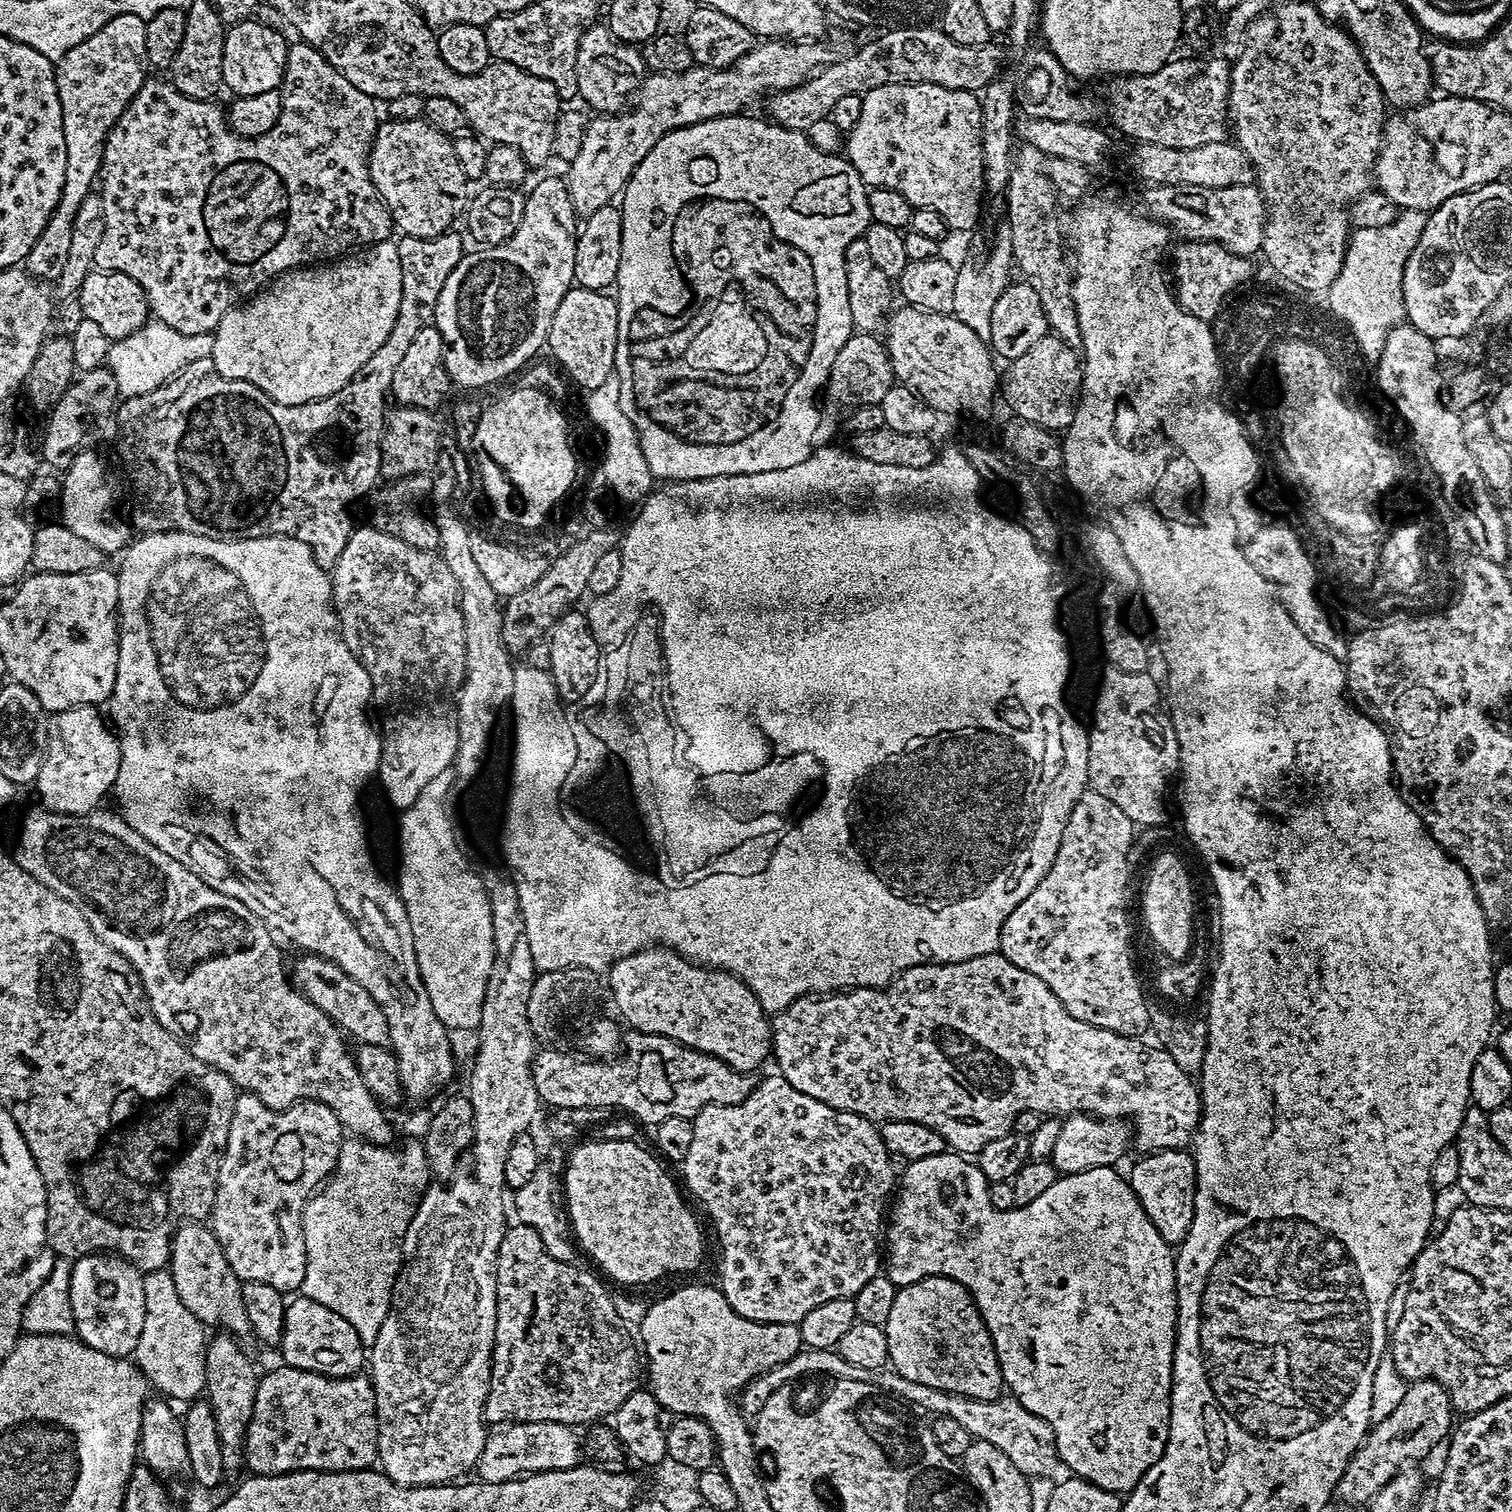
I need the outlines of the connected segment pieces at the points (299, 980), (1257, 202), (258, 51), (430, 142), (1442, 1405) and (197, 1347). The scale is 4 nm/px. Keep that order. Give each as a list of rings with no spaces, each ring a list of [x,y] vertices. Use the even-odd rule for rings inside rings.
[[[312,953],[300,956],[290,968],[290,978],[297,989],[335,1021],[338,1028],[349,1037],[354,1036],[357,1043],[391,1047],[389,1022],[381,1004],[373,995],[332,960],[322,959]]]
[[[1253,183],[1230,187],[1149,187],[1144,196],[1147,215],[1173,228],[1182,240],[1216,241],[1239,256],[1253,257],[1261,251],[1267,207]]]
[[[255,18],[231,25],[224,34],[222,54],[223,87],[232,91],[233,97],[250,94],[266,94],[266,90],[277,90],[283,85],[286,75],[284,67],[290,64],[289,41],[284,40],[283,31],[262,26]]]
[[[424,119],[392,120],[388,124],[381,123],[376,130],[368,154],[368,173],[384,199],[384,204],[392,216],[393,225],[403,235],[430,238],[440,236],[449,231],[456,220],[456,215],[463,213],[469,199],[470,181],[462,174],[462,166],[458,166],[458,158],[452,149],[452,140],[443,132],[432,128]]]
[[[1434,1379],[1411,1381],[1404,1390],[1402,1401],[1393,1415],[1377,1421],[1365,1436],[1365,1440],[1348,1460],[1342,1478],[1336,1484],[1337,1501],[1348,1506],[1367,1505],[1403,1471],[1403,1464],[1424,1457],[1434,1446],[1449,1437],[1454,1424],[1454,1409],[1445,1387]]]
[[[159,1268],[157,1272],[144,1276],[144,1293],[146,1318],[142,1322],[142,1334],[138,1338],[134,1363],[157,1393],[163,1394],[172,1402],[191,1402],[205,1389],[205,1325],[194,1318],[194,1314],[190,1314],[186,1306],[182,1306],[182,1298],[178,1298],[178,1286],[174,1286],[174,1278],[168,1268]]]

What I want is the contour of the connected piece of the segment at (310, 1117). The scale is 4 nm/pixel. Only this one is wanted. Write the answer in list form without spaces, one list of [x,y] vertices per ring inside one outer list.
[[[237,1095],[226,1150],[220,1163],[210,1227],[240,1281],[266,1282],[266,1286],[274,1286],[285,1294],[303,1289],[306,1278],[304,1206],[336,1167],[342,1143],[340,1132],[342,1126],[334,1110],[317,1100],[303,1099],[292,1108],[276,1112],[257,1096]]]

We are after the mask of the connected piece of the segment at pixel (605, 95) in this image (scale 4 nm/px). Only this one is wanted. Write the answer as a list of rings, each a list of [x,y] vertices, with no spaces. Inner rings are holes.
[[[596,22],[585,28],[576,51],[576,91],[579,99],[584,99],[593,108],[593,113],[619,114],[625,111],[626,105],[629,103],[629,101],[627,102],[628,95],[631,92],[633,95],[638,88],[638,76],[632,73],[632,68],[638,68],[638,70],[644,68],[644,59],[640,56],[639,47],[619,40],[603,23]]]

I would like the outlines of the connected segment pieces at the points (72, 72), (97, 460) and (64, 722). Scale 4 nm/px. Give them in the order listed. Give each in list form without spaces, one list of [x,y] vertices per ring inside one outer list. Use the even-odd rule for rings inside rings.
[[[118,14],[90,38],[78,42],[55,65],[58,102],[62,102],[62,134],[66,138],[66,174],[56,208],[22,261],[29,276],[41,282],[55,282],[62,274],[78,206],[93,195],[108,131],[144,85],[147,59],[146,21],[138,14]]]
[[[81,450],[73,455],[62,476],[62,487],[58,493],[59,519],[74,534],[79,534],[86,542],[90,542],[97,550],[105,554],[123,553],[130,540],[130,524],[116,513],[116,488],[108,477],[108,468],[104,460],[92,450]]]
[[[83,704],[57,712],[48,726],[48,750],[40,768],[38,785],[44,795],[43,807],[50,812],[91,812],[104,795],[113,791],[120,769],[120,741],[104,725],[99,707]],[[112,732],[113,737],[112,737]]]

